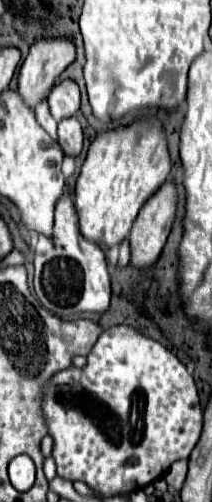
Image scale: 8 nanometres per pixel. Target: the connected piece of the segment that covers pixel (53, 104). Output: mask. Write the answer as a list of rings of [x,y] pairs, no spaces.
[[[65,79],[49,93],[49,111],[55,121],[73,117],[79,111],[79,87],[75,81]]]

